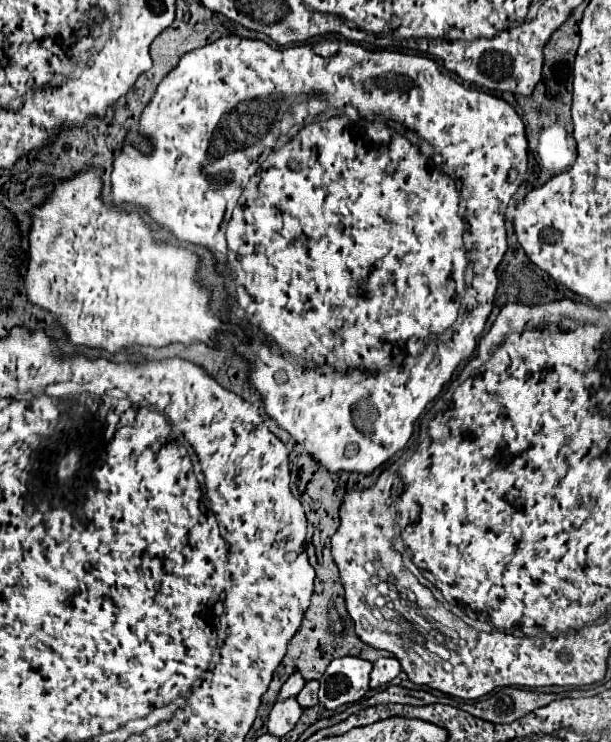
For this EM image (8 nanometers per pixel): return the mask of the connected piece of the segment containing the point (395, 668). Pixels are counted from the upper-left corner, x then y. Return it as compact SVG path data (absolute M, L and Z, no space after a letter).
M385 657L385 659L377 659L373 663L373 671L371 671L371 689L383 687L387 683L391 683L397 675L401 673L401 665L397 663L395 657Z

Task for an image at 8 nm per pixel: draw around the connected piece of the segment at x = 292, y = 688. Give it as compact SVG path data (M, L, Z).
M293 673L293 675L285 681L285 685L281 687L281 691L279 691L279 695L277 695L277 701L285 701L285 699L289 699L289 697L297 697L299 691L303 689L303 685L305 685L303 677L301 677L299 673Z

